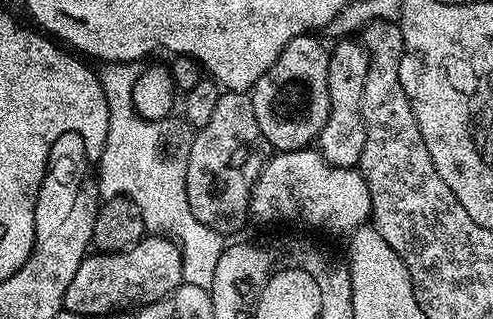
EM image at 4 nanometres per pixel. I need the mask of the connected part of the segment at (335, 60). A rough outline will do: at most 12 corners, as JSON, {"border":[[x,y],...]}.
{"border":[[340,39],[329,52],[331,113],[317,150],[356,167],[367,135],[361,110],[367,49]]}

